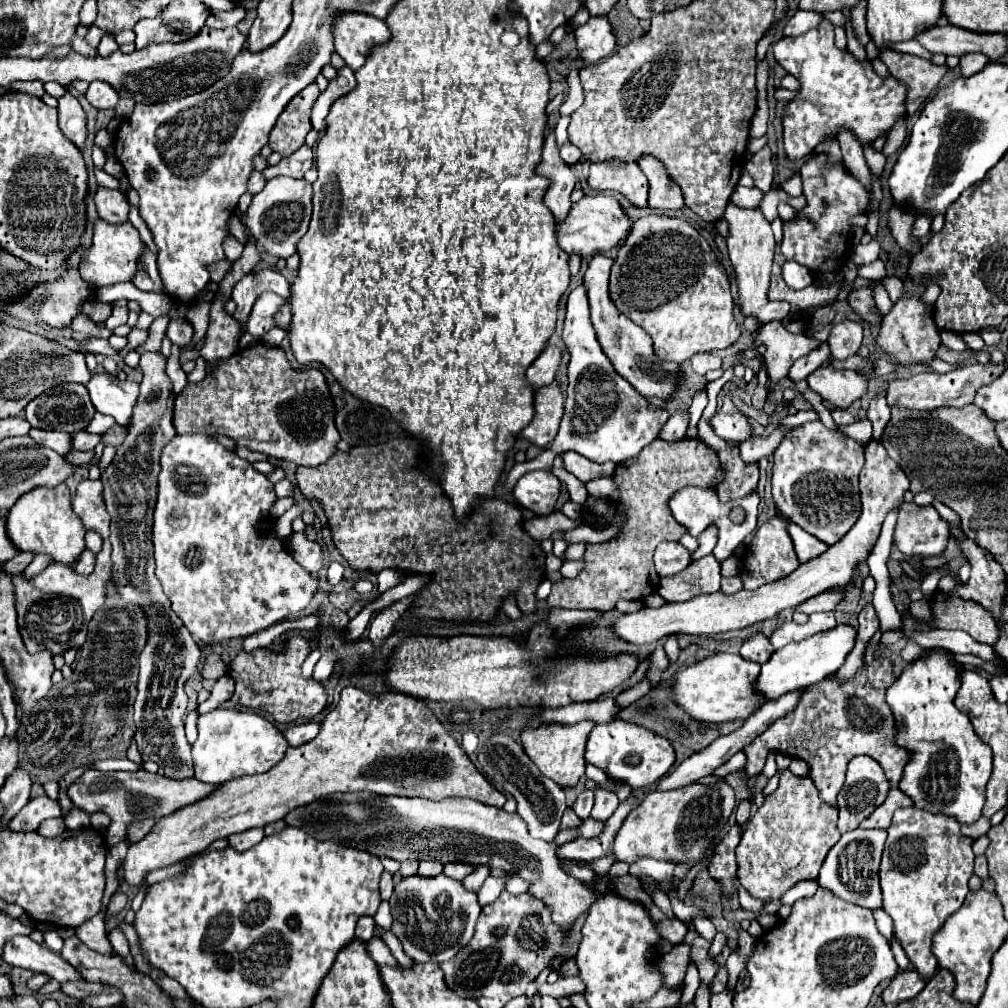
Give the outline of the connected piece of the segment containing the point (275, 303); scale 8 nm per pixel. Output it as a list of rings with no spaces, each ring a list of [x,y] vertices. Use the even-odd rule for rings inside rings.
[[[274,292],[261,294],[254,303],[247,322],[247,332],[254,336],[266,334],[276,326],[274,316],[286,304],[286,300]]]

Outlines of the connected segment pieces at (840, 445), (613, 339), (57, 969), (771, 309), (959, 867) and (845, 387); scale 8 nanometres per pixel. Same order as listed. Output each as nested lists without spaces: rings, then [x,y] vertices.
[[[820,420],[790,430],[774,452],[772,496],[776,508],[808,534],[828,546],[836,544],[860,516],[858,472],[862,464],[864,446],[842,432],[826,428]]]
[[[596,254],[590,260],[588,270],[584,274],[584,288],[586,288],[588,300],[590,300],[592,324],[594,324],[594,330],[598,334],[598,342],[600,342],[604,354],[614,364],[616,372],[622,378],[626,378],[644,398],[648,398],[648,400],[658,398],[662,402],[668,402],[678,392],[678,380],[680,380],[682,366],[676,362],[666,362],[666,360],[660,362],[660,358],[656,358],[656,354],[654,354],[650,336],[612,304],[610,294],[608,294],[610,266],[612,266],[612,258]]]
[[[14,936],[2,948],[2,960],[10,966],[26,968],[32,972],[48,974],[58,982],[78,982],[80,976],[70,964],[66,964],[60,954],[36,944],[30,936]]]
[[[728,204],[724,218],[730,222],[730,236],[726,238],[726,242],[738,282],[738,306],[744,318],[754,318],[760,326],[772,320],[784,320],[790,314],[790,304],[772,302],[766,296],[770,286],[770,270],[772,270],[772,258],[776,246],[770,222],[764,218],[764,214],[758,208],[744,210],[744,208],[736,208],[734,204]]]
[[[914,806],[894,812],[892,826],[888,828],[880,864],[884,910],[894,920],[894,936],[898,936],[910,962],[924,978],[938,968],[930,950],[932,936],[962,906],[968,894],[968,880],[974,874],[972,842],[972,838],[960,832],[954,818],[930,814]]]
[[[830,364],[814,370],[806,380],[822,400],[840,410],[850,408],[852,402],[860,400],[868,392],[868,382],[856,370],[836,370]]]

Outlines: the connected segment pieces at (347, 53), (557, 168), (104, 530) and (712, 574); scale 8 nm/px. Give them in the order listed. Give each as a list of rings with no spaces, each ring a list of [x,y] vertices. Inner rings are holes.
[[[346,14],[334,18],[334,46],[344,62],[356,72],[374,46],[392,38],[384,20],[362,14]]]
[[[550,132],[544,140],[542,148],[542,162],[538,164],[536,172],[550,180],[550,186],[546,190],[544,202],[552,210],[556,220],[564,220],[566,212],[570,210],[570,192],[574,190],[574,174],[568,168],[568,164],[560,158],[560,150],[556,144],[554,132]]]
[[[80,482],[72,498],[72,508],[82,518],[88,530],[96,530],[102,538],[108,538],[110,516],[106,512],[106,506],[102,504],[102,482]]]
[[[710,554],[676,576],[660,578],[658,594],[666,602],[684,602],[698,594],[712,594],[714,590],[720,590],[720,564]]]

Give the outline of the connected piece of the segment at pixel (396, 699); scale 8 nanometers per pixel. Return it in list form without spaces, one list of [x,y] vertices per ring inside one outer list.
[[[344,688],[340,694],[338,706],[328,712],[324,722],[320,722],[320,732],[308,744],[298,748],[288,748],[282,762],[278,762],[270,772],[258,776],[242,776],[220,784],[206,798],[180,808],[178,812],[156,820],[152,832],[144,836],[140,842],[128,848],[128,856],[124,862],[124,880],[130,886],[138,886],[144,882],[146,872],[156,868],[166,868],[206,850],[214,840],[228,838],[230,834],[244,832],[250,828],[262,828],[270,822],[282,820],[294,808],[312,804],[320,798],[326,798],[336,792],[360,792],[368,790],[374,794],[386,796],[420,796],[428,800],[444,800],[444,798],[472,798],[476,802],[502,808],[506,796],[500,794],[470,762],[458,742],[444,730],[432,710],[418,698],[406,696],[400,692],[388,692],[380,698],[374,698],[358,688]]]

